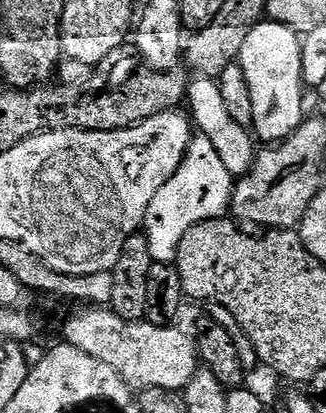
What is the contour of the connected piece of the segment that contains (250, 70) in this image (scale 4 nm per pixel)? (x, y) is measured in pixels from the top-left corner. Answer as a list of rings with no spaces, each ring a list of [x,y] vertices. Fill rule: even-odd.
[[[268,18],[256,24],[242,45],[238,61],[250,86],[250,102],[254,102],[251,131],[265,145],[279,144],[306,119],[304,113],[304,71],[302,70],[302,36],[290,26]]]

